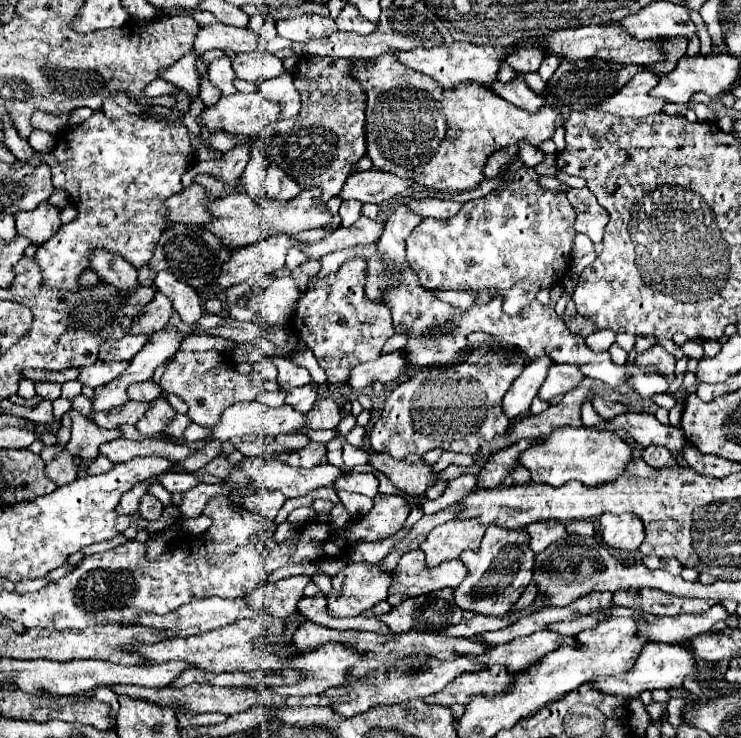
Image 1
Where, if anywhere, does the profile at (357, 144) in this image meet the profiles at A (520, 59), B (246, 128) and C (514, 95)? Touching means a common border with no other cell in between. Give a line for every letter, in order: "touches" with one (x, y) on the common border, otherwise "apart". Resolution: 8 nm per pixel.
A: apart
B: touches (268, 124)
C: apart

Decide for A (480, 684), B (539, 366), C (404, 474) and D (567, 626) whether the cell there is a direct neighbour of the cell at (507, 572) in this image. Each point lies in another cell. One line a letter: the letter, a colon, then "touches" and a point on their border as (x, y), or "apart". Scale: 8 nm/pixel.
A: apart
B: apart
C: apart
D: apart

